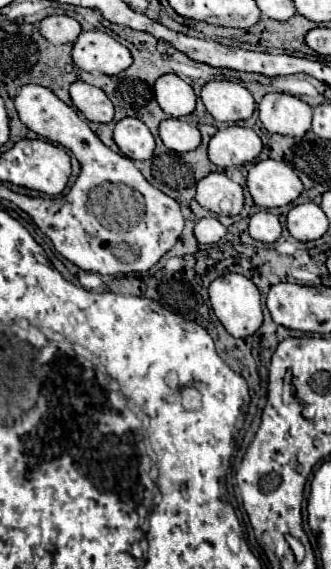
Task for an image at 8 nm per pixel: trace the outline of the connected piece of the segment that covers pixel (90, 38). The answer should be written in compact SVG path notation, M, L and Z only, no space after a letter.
M81 32L73 42L73 64L85 72L119 74L131 66L129 50L107 32Z

